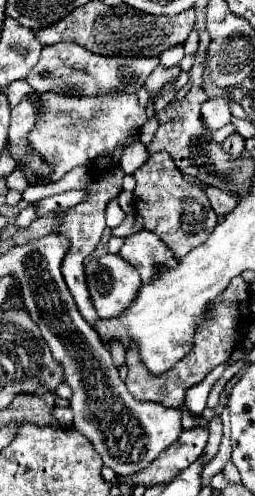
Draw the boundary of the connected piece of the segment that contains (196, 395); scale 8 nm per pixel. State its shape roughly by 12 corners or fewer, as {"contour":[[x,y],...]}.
{"contour":[[227,364],[215,368],[207,380],[187,394],[185,408],[201,414],[207,406],[207,396],[219,380]]}

